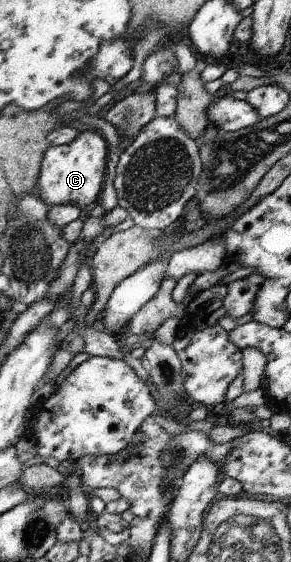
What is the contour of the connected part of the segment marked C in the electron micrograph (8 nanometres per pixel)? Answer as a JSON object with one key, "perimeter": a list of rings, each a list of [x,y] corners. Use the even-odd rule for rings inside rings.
{"perimeter":[[[81,131],[68,145],[52,145],[42,156],[36,190],[47,208],[55,205],[77,205],[86,211],[99,201],[106,174],[109,146],[99,132]]]}

